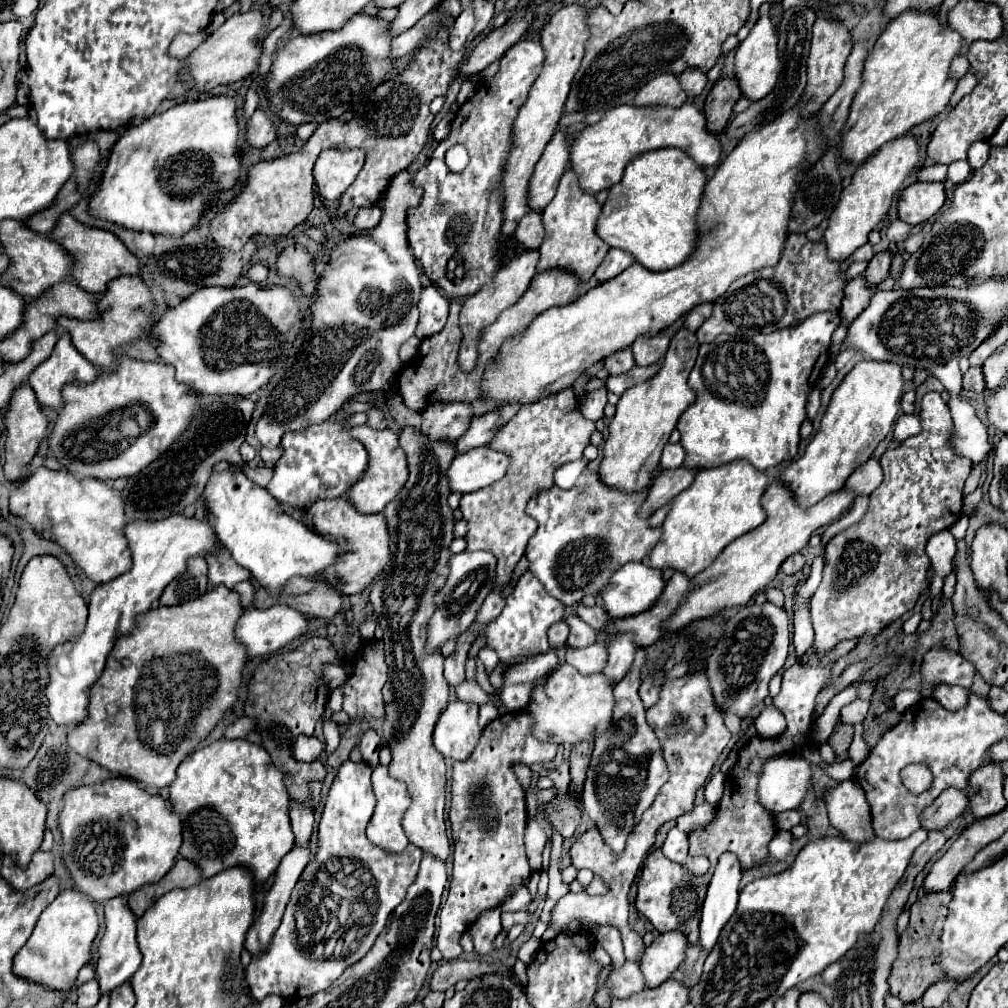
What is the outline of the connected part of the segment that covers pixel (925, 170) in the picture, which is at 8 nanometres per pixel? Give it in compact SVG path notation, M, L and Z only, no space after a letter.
M946 165L922 167L916 175L918 175L918 181L944 181L946 179Z

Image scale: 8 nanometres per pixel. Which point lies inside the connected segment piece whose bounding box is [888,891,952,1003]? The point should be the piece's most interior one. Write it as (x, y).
(916, 967)

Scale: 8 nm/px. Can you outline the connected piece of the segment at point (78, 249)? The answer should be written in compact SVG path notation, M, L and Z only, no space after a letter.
M64 213L64 217L58 217L58 223L54 225L54 229L50 233L46 233L48 239L56 241L58 245L62 245L62 249L74 257L74 265L72 265L72 279L90 293L104 293L106 291L106 283L112 277L122 277L122 275L138 275L140 273L140 261L124 247L124 243L112 235L110 231L102 231L102 229L94 229L94 227L86 227L80 221L76 221L70 213Z

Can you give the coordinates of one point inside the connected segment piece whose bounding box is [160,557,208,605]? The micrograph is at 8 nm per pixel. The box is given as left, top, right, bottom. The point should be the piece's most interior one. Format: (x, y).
(193, 582)

